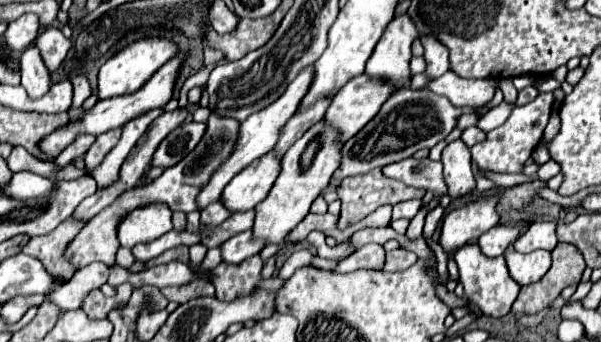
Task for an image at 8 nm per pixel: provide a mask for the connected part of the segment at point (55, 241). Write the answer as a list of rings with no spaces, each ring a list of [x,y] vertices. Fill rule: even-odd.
[[[69,217],[57,229],[53,229],[49,235],[31,237],[31,241],[23,247],[23,253],[37,257],[49,273],[59,275],[63,279],[71,279],[75,269],[73,269],[73,265],[69,265],[63,259],[63,251],[65,251],[65,245],[81,231],[81,227],[83,227],[81,221],[75,221]]]

